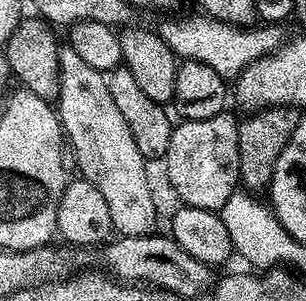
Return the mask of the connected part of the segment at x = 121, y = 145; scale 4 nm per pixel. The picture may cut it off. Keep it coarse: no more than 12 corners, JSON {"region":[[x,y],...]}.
{"region":[[60,47],[57,111],[119,236],[152,235],[149,164],[106,75]]}

